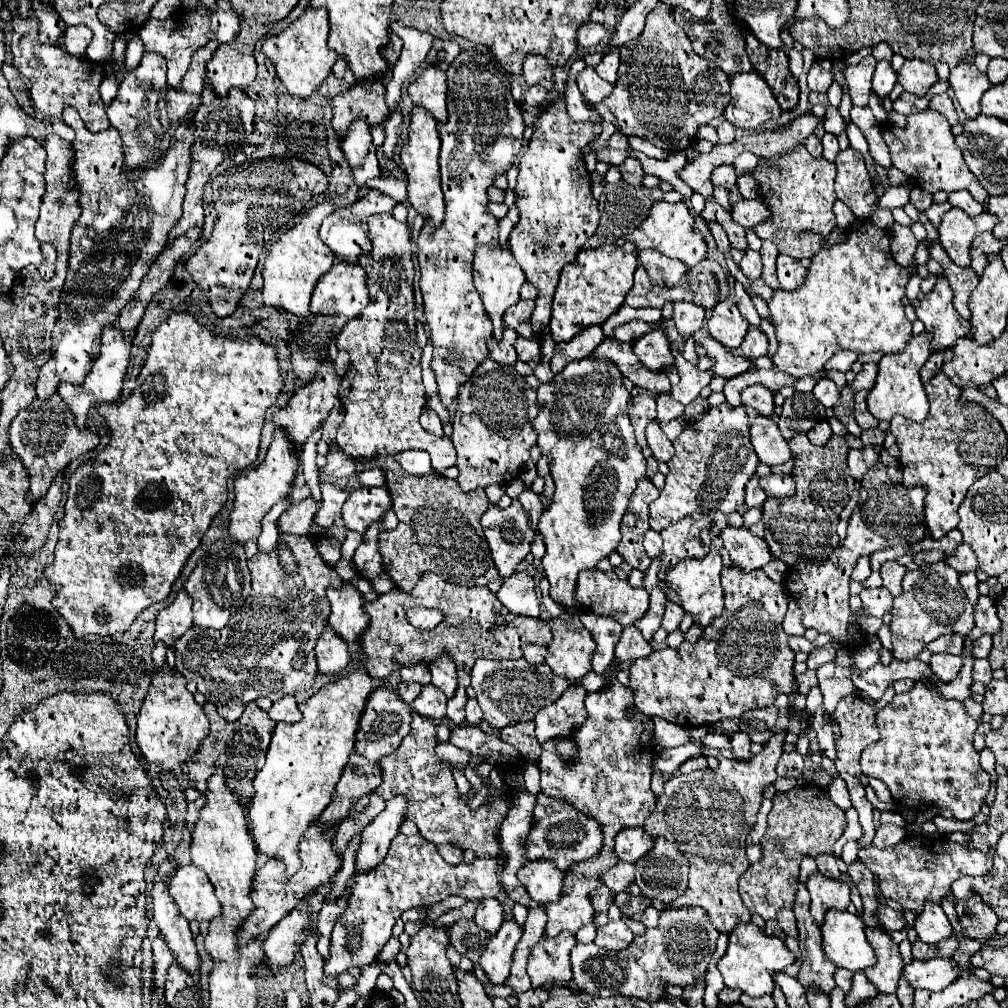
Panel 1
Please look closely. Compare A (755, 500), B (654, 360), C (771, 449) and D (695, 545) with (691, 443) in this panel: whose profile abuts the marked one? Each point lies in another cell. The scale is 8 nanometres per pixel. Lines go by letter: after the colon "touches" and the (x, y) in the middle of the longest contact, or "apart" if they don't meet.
A: touches (745, 487)
B: apart
C: touches (752, 444)
D: touches (695, 513)

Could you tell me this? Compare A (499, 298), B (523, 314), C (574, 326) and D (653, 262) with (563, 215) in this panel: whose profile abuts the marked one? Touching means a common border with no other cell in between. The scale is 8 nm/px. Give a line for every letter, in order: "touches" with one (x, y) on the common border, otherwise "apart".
A: touches (519, 264)
B: touches (532, 310)
C: touches (557, 285)
D: apart

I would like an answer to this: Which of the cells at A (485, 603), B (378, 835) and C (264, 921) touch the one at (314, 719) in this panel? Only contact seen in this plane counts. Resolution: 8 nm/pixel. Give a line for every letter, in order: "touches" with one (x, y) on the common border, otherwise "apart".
A: touches (375, 677)
B: apart
C: touches (298, 854)

